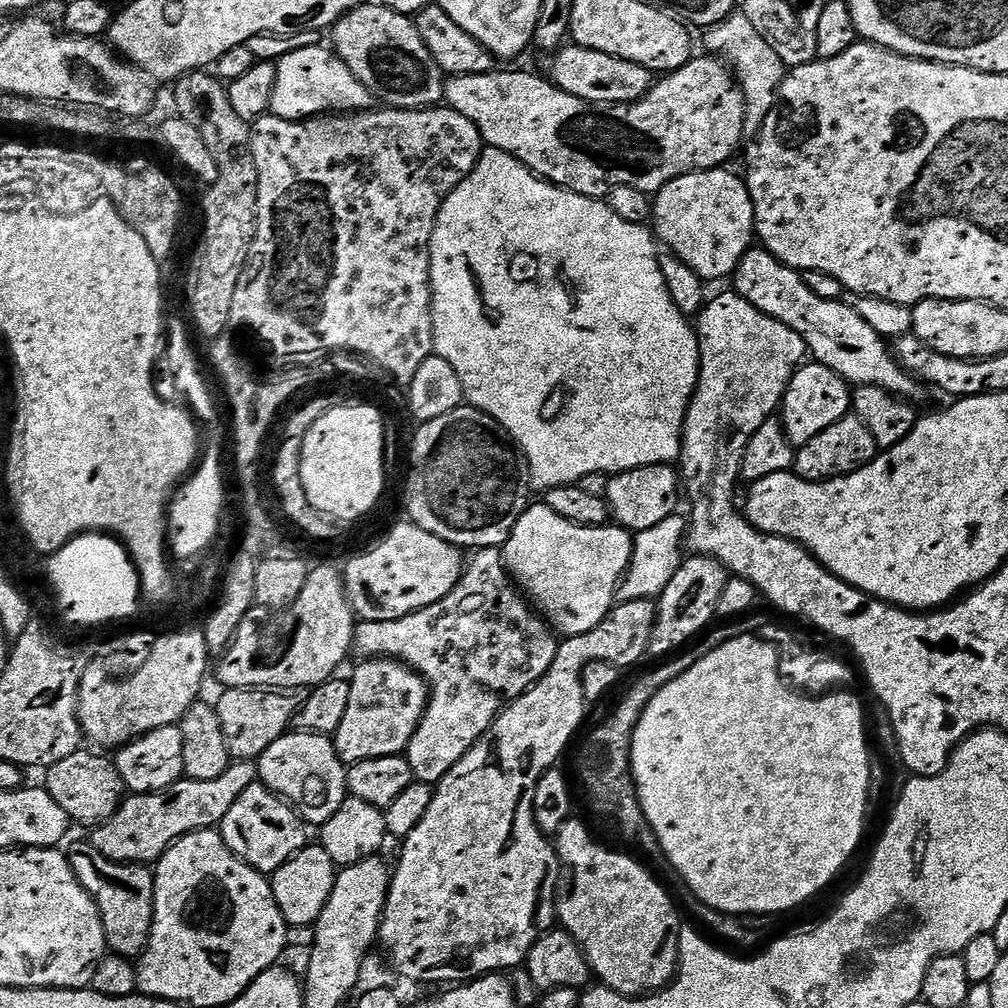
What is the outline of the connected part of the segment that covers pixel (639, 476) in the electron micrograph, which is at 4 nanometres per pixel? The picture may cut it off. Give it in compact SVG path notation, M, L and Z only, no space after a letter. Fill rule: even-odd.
M641 464L629 472L617 472L609 479L606 493L611 519L633 534L670 518L677 511L680 496L682 500L682 480L672 464Z

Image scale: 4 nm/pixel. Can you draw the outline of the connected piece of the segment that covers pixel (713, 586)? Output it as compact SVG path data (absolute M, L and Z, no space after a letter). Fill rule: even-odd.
M689 555L658 597L656 625L648 643L647 655L664 658L683 649L687 645L684 644L687 640L695 641L713 623L711 620L716 616L718 598L722 598L722 590L728 585L729 579L728 569L718 563L714 557Z

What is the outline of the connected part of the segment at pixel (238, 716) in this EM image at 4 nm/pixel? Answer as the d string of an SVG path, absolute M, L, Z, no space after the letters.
M254 687L224 688L220 701L214 707L222 718L222 730L226 734L226 746L233 761L255 761L273 742L289 731L291 722L302 703L301 697L284 690L261 690Z

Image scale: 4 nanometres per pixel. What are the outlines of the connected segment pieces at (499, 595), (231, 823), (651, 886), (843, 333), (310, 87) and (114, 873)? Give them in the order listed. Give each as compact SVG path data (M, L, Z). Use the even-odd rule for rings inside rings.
M482 548L473 556L476 557L467 561L464 575L454 590L446 594L446 598L406 618L381 624L369 620L358 628L359 647L361 644L373 657L391 658L407 664L420 673L428 685L428 709L424 711L422 722L408 743L406 753L413 777L422 784L439 784L441 778L480 741L482 734L488 732L496 717L544 677L556 657L557 633L543 615L534 611L533 605L509 576L501 549Z
M259 782L250 785L238 802L230 806L230 814L226 814L224 821L218 825L218 831L238 859L265 874L277 872L309 843L309 829L300 819L300 813L287 800Z
M568 819L554 836L554 847L562 869L562 887L556 898L559 927L576 939L577 946L592 967L593 977L603 987L612 988L624 996L655 994L676 979L676 970L680 966L680 916L667 890L634 857L603 848L592 837L591 830L576 819Z
M763 247L749 248L736 268L735 280L736 293L770 318L793 328L806 342L811 359L837 372L849 385L885 388L909 402L916 402L919 398L921 381L894 358L889 341L876 333L874 326L870 326L858 310L851 308L843 299L818 298L797 269L787 268Z
M315 43L308 48L294 50L290 54L286 54L276 64L276 81L272 91L271 115L280 116L284 120L306 120L325 114L355 114L373 107L374 97L369 92L368 87L342 63L331 47L320 47L319 43Z
M91 842L69 843L66 855L78 882L92 896L100 911L108 948L125 958L139 957L148 945L154 914L154 872L142 864L116 864L98 851Z

